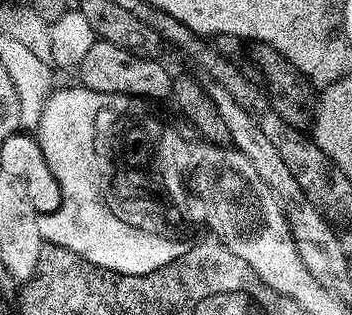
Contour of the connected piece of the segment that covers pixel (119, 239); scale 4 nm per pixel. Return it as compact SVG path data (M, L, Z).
M81 86L61 88L51 92L50 96L47 97L36 129L36 135L38 135L36 136L36 143L43 151L44 162L48 164L48 169L51 170L56 182L59 183L60 194L62 195L60 206L54 213L39 215L38 229L45 243L55 248L72 250L76 254L80 254L80 258L120 274L143 276L152 270L160 270L160 266L168 266L168 262L180 258L180 254L186 252L185 246L169 241L163 242L157 240L155 236L134 231L134 228L129 228L125 222L118 221L117 217L109 212L108 206L101 200L101 192L98 191L100 182L96 180L98 168L95 165L99 161L94 149L94 127L96 116L104 112L108 103L107 93L88 90Z

